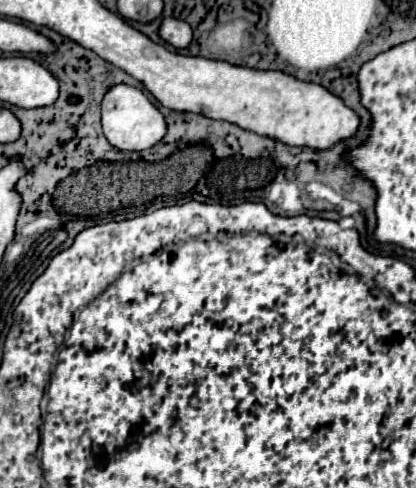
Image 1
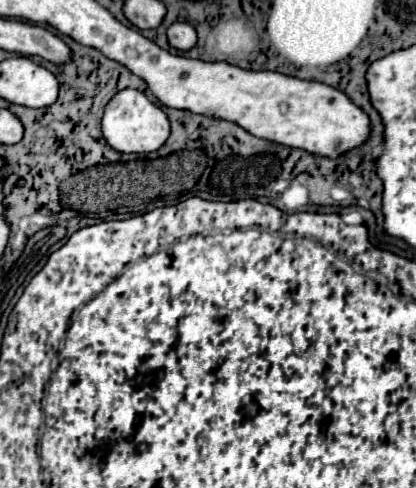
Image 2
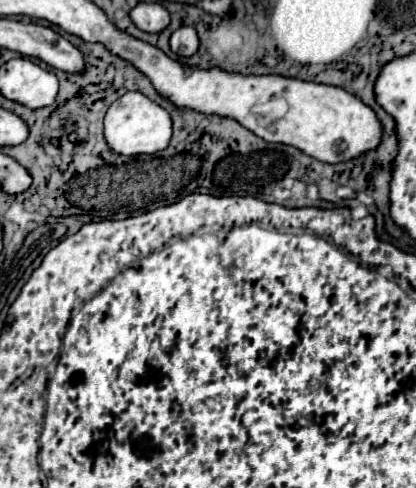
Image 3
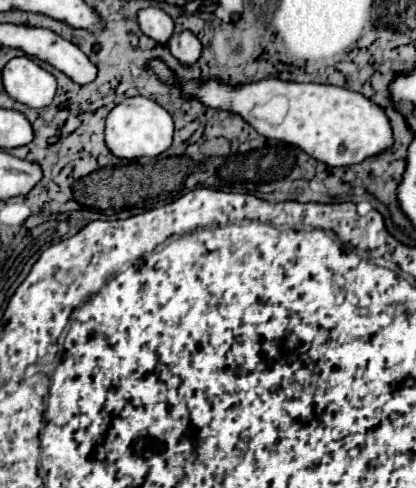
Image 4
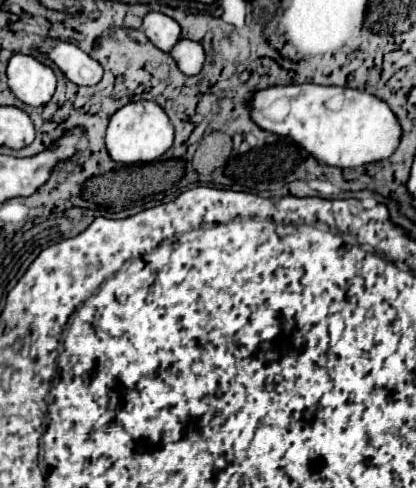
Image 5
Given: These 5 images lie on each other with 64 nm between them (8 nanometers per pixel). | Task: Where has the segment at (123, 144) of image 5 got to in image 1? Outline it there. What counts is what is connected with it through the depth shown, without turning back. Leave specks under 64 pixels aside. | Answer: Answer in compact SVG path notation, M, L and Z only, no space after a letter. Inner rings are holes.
M112 86L102 100L102 128L106 140L118 150L148 150L164 140L166 120L162 112L148 100L148 96L132 86Z

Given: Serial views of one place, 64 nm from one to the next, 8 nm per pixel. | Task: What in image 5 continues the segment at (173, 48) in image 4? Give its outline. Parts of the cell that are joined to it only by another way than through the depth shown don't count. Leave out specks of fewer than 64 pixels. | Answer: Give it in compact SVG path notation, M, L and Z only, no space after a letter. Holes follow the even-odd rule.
M182 38L172 50L172 58L176 60L180 72L184 72L186 76L196 76L204 68L204 50L198 42L192 40Z

